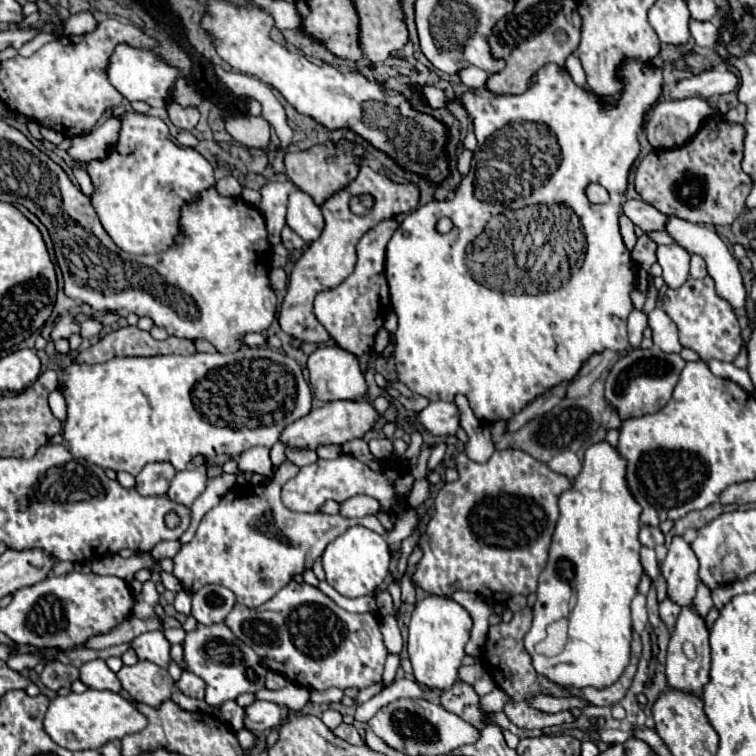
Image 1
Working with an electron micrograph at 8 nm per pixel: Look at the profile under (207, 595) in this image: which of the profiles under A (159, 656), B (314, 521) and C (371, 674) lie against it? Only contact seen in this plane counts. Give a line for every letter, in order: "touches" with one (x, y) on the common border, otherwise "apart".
A: apart
B: touches (218, 584)
C: touches (229, 612)

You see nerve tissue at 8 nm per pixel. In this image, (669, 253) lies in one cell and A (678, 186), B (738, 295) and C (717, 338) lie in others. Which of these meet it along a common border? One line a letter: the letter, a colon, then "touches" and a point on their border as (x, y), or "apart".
A: apart
B: touches (683, 248)
C: touches (678, 286)

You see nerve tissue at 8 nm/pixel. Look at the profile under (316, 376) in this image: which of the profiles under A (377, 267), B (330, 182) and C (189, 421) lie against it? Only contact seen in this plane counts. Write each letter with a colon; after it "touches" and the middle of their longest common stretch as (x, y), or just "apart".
A: touches (347, 350)
B: apart
C: touches (310, 387)

